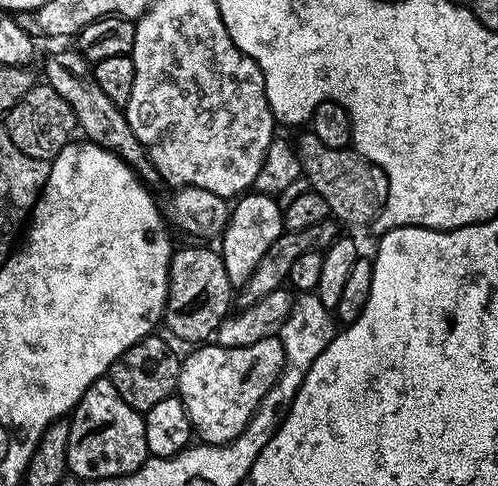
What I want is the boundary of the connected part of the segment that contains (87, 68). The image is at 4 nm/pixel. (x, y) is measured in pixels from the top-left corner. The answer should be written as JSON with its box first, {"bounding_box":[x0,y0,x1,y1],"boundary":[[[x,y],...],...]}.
{"bounding_box":[44,49,159,181],"boundary":[[[71,49],[71,51],[58,51],[55,55],[48,56],[46,59],[46,77],[44,79],[71,106],[72,111],[75,113],[77,130],[81,134],[86,134],[83,136],[89,142],[108,149],[113,155],[119,155],[129,167],[134,168],[143,180],[151,181],[150,179],[157,180],[159,178],[158,171],[150,163],[144,145],[140,145],[140,137],[136,137],[132,133],[132,125],[128,125],[125,110],[118,107],[116,101],[111,101],[100,90],[100,85],[96,85],[96,77],[91,64],[84,56],[74,49]]]}

